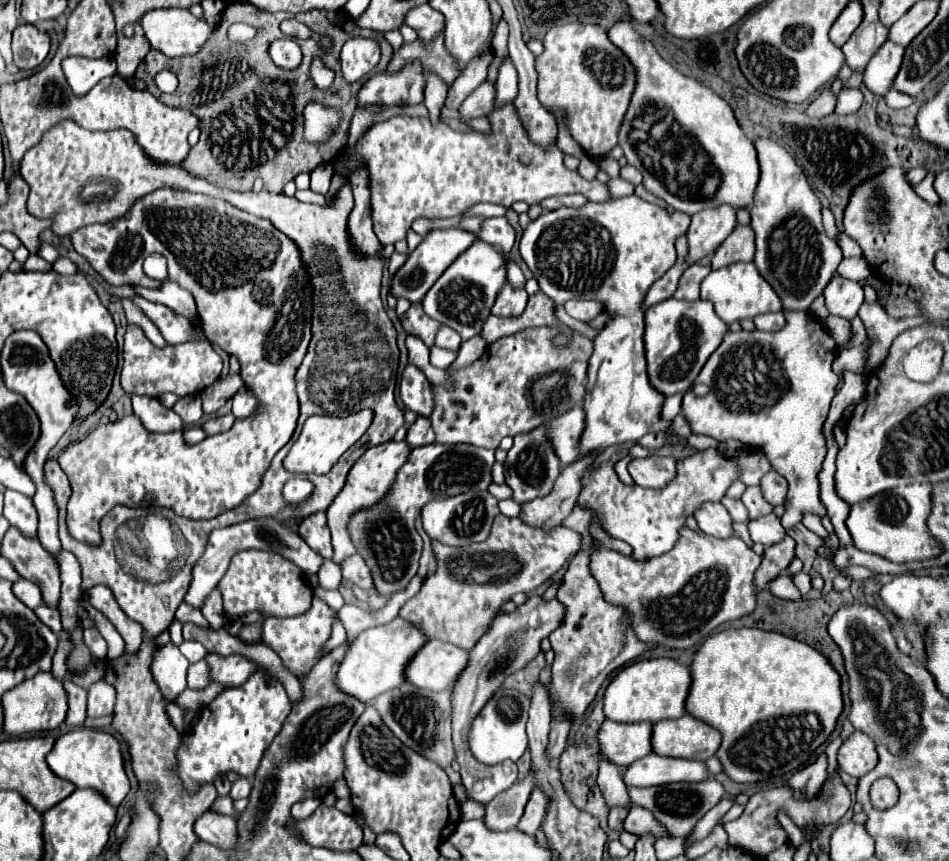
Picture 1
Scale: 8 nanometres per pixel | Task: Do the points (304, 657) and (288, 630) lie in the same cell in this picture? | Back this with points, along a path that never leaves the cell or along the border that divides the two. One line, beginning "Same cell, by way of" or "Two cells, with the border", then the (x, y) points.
Same cell, by way of (297, 655)

